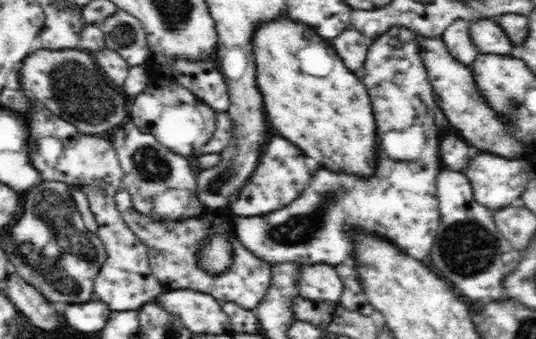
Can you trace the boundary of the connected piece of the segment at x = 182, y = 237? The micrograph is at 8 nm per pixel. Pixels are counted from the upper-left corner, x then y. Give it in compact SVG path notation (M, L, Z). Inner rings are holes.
M120 189L115 194L115 202L117 208L121 212L123 220L128 223L128 226L137 235L137 238L148 248L148 261L151 265L153 274L159 279L163 289L172 290L191 290L201 292L212 296L215 300L222 304L225 302L233 302L239 308L252 310L259 306L263 300L264 294L267 293L268 286L271 285L271 265L255 258L253 253L249 251L234 236L233 222L235 222L235 214L225 215L221 209L208 209L199 218L173 221L154 220L154 218L143 217L133 207L130 194ZM211 234L223 234L228 238L232 250L232 262L224 273L209 273L207 269L203 269L199 265L199 255L201 248L205 246L205 240Z

